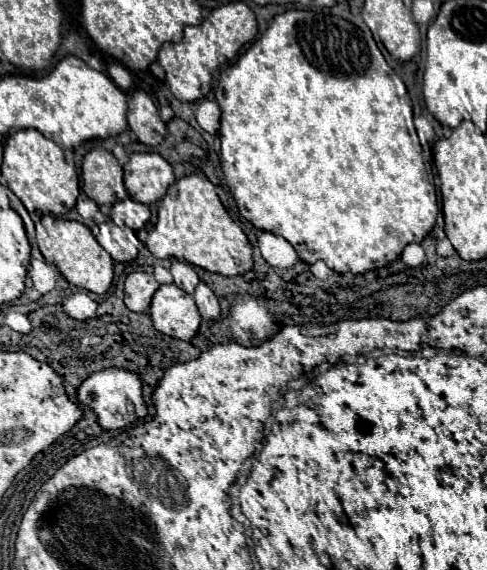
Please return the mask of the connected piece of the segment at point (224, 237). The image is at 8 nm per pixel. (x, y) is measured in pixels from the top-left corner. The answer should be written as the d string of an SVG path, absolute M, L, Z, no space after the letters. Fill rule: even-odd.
M203 173L179 179L159 201L157 225L149 231L147 249L157 259L175 257L221 275L243 275L253 267L251 245L221 205L213 183Z

